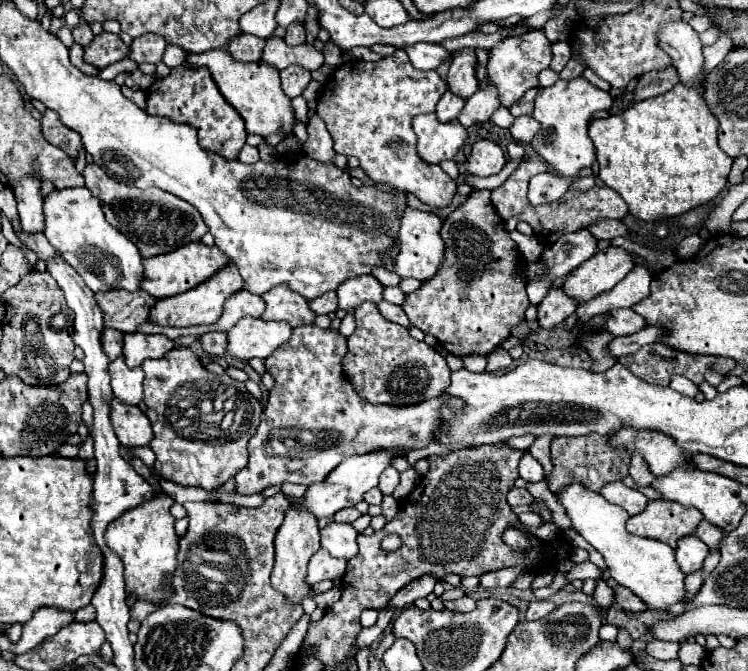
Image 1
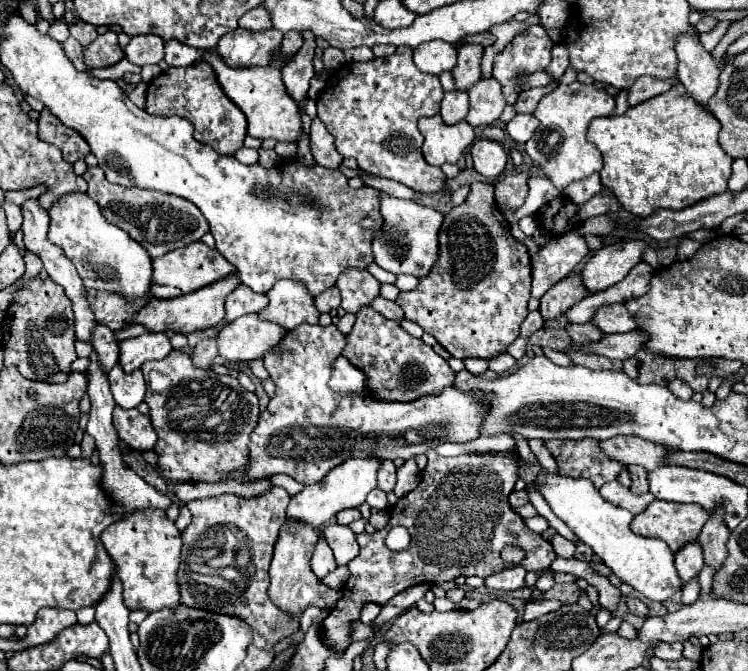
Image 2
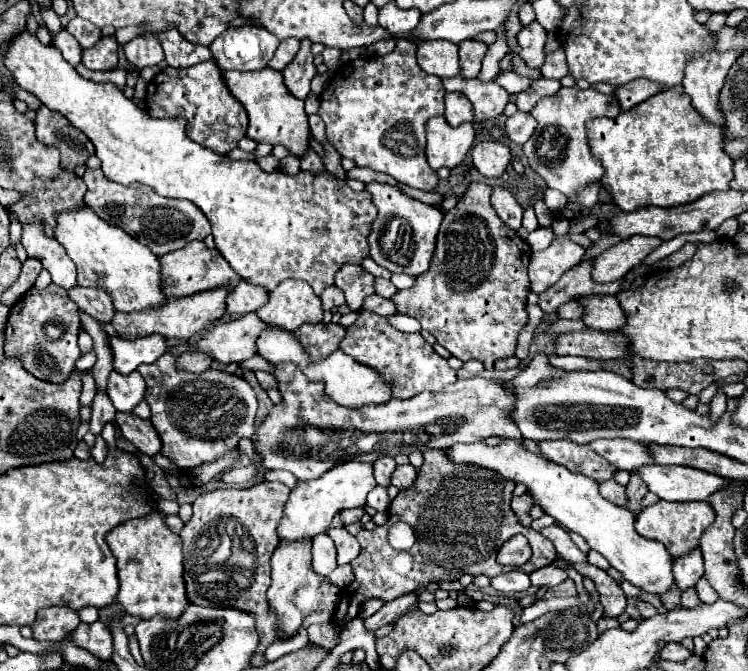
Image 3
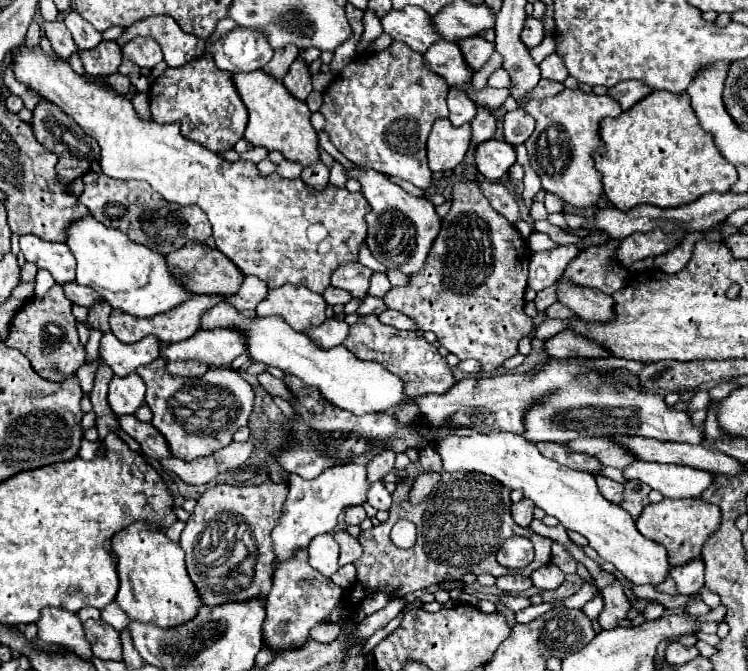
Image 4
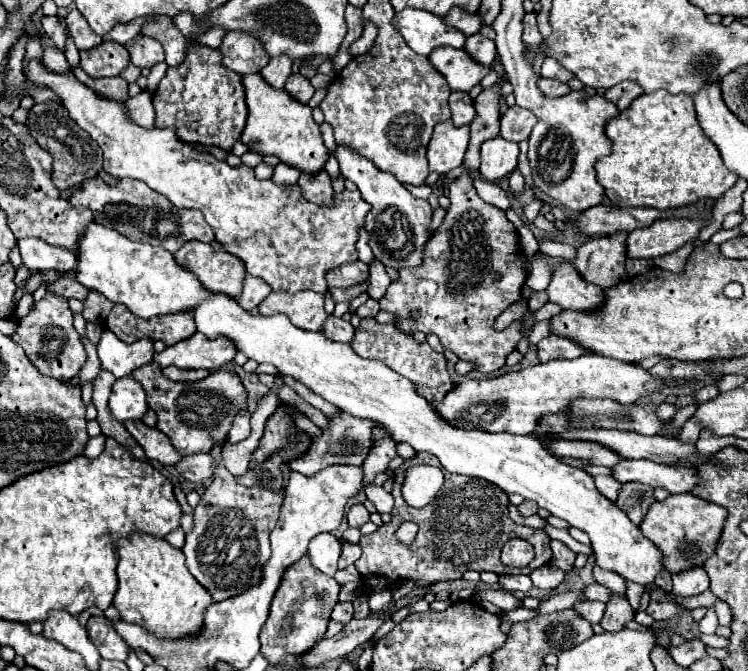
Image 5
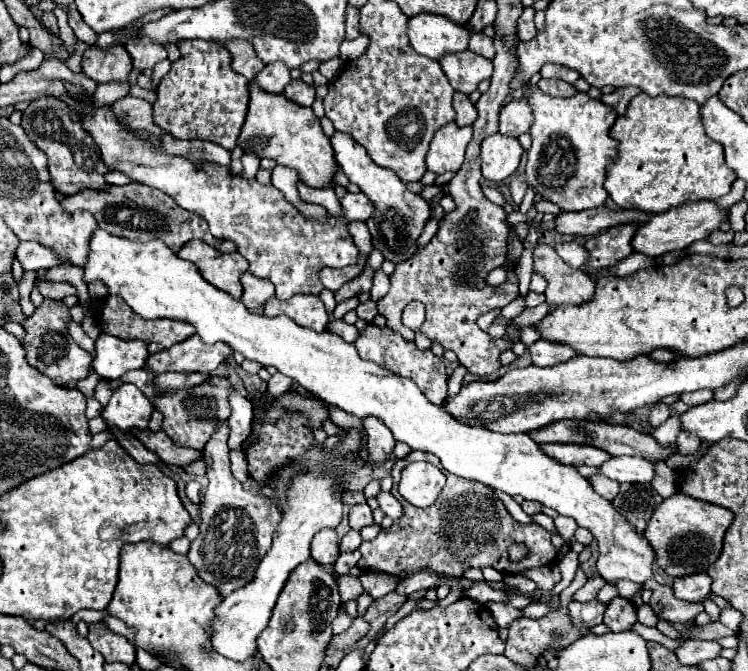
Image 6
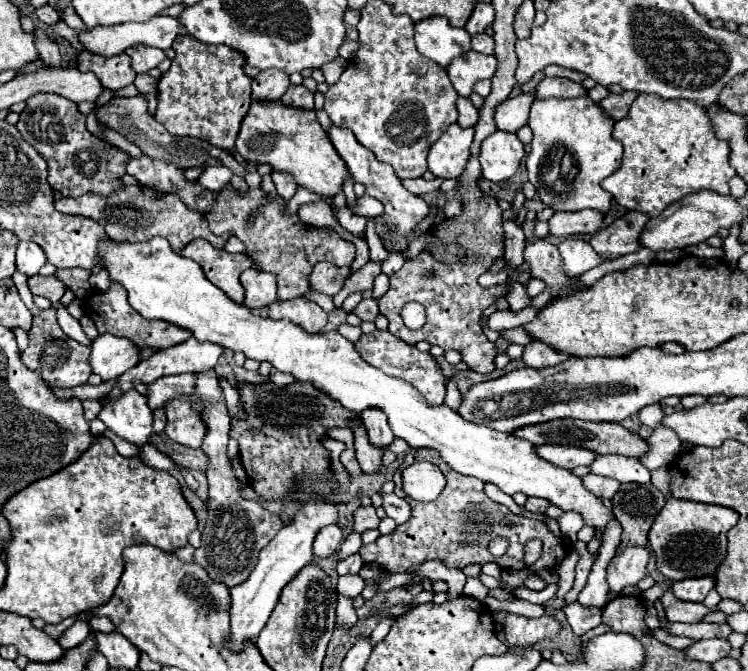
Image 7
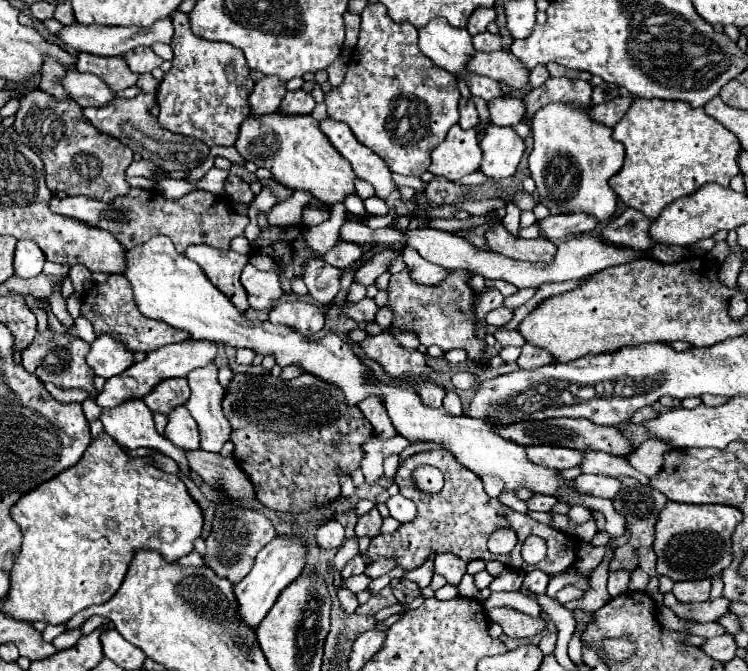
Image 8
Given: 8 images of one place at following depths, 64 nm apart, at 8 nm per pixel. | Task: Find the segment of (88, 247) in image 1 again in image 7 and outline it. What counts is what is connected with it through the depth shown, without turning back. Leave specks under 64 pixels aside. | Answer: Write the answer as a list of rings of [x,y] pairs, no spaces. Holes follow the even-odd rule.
[[[156,236],[148,242],[126,244],[104,238],[98,244],[98,258],[106,268],[110,282],[116,282],[126,290],[130,306],[146,320],[164,320],[188,328],[200,342],[220,344],[232,352],[246,354],[246,358],[270,362],[278,372],[292,374],[298,382],[314,384],[316,390],[328,394],[354,414],[362,414],[366,408],[378,408],[388,416],[394,436],[406,440],[410,448],[432,448],[440,452],[440,458],[450,466],[450,470],[462,476],[474,476],[484,484],[496,484],[504,494],[514,496],[516,492],[522,492],[526,496],[546,498],[562,512],[578,512],[586,526],[600,532],[604,532],[614,518],[614,512],[606,508],[598,496],[588,492],[572,470],[554,466],[540,458],[532,442],[462,420],[462,416],[446,404],[428,404],[410,382],[388,376],[362,360],[354,344],[340,336],[338,330],[308,334],[290,320],[272,320],[254,314],[244,304],[236,304],[220,288],[212,286],[194,260],[172,252],[168,240]],[[616,546],[616,554],[606,566],[606,580],[612,592],[622,592],[628,584],[638,584],[648,576],[646,564],[650,560],[650,550],[646,546]]]

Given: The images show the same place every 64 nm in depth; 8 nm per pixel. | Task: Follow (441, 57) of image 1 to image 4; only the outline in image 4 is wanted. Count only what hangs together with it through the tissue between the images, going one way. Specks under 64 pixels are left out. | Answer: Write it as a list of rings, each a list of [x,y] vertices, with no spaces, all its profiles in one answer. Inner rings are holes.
[[[438,40],[422,54],[422,58],[424,66],[434,74],[442,76],[450,86],[472,80],[472,70],[464,64],[458,44],[452,44],[448,40]]]

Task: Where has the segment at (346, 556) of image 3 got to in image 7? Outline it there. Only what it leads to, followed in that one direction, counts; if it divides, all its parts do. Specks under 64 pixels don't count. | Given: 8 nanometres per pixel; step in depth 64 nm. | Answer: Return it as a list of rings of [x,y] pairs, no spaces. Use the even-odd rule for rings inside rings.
[[[356,552],[356,554],[340,560],[338,566],[336,566],[336,572],[338,572],[340,576],[342,576],[342,574],[358,574],[360,568],[362,568],[362,558],[360,558],[360,554]]]

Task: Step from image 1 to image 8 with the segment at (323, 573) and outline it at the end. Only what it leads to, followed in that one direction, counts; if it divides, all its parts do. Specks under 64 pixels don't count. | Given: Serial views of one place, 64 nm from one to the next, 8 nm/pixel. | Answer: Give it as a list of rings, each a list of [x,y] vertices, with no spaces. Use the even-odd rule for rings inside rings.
[[[328,520],[316,532],[316,544],[322,550],[334,550],[344,544],[344,528],[336,520]]]

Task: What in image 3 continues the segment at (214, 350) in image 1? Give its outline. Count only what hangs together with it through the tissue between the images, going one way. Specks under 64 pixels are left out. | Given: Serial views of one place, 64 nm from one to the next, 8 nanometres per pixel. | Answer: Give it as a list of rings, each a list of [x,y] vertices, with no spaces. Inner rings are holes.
[[[184,352],[178,358],[178,368],[186,368],[188,372],[204,372],[208,368],[212,368],[212,358],[204,352]]]

